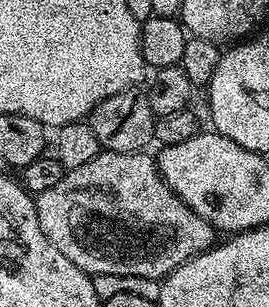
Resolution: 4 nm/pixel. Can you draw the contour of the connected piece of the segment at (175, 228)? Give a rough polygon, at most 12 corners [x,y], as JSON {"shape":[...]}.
{"shape":[[144,150],[35,193],[58,254],[160,282],[217,229]]}

